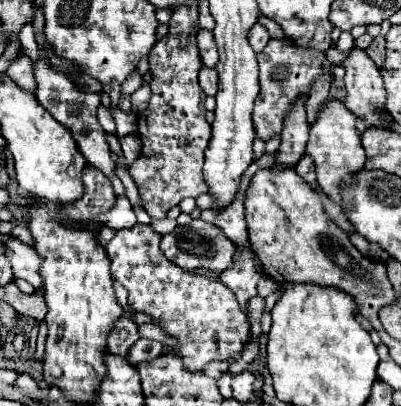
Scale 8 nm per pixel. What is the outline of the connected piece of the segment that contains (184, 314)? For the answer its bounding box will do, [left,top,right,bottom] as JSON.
[104,224,250,372]

